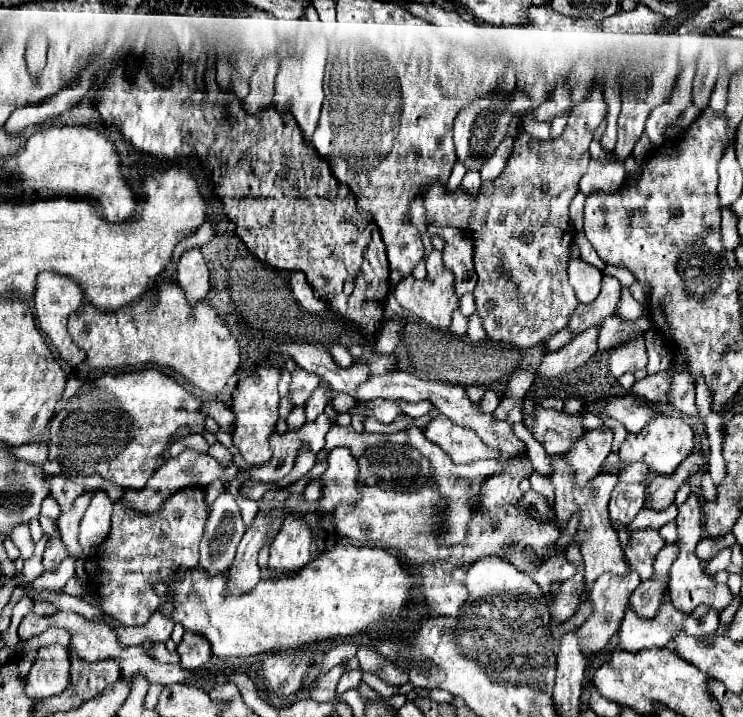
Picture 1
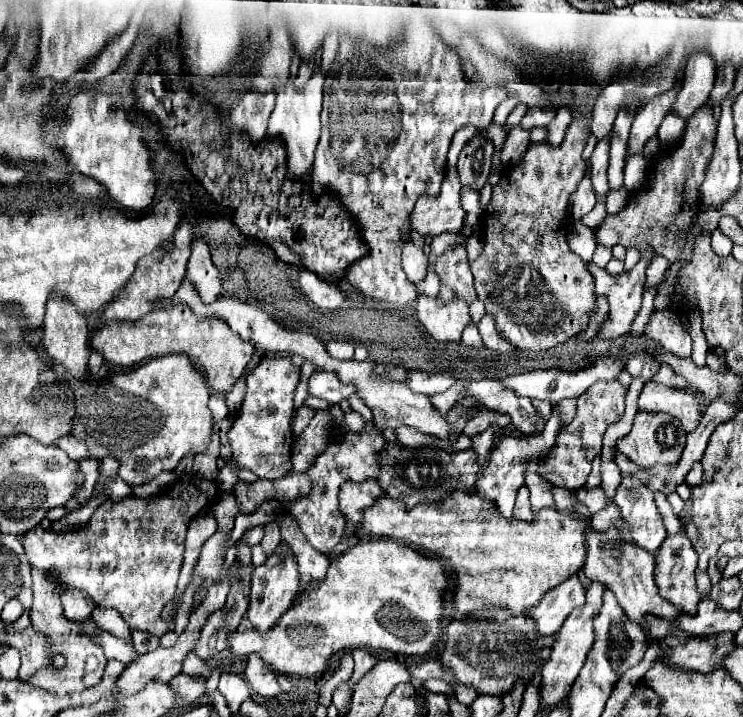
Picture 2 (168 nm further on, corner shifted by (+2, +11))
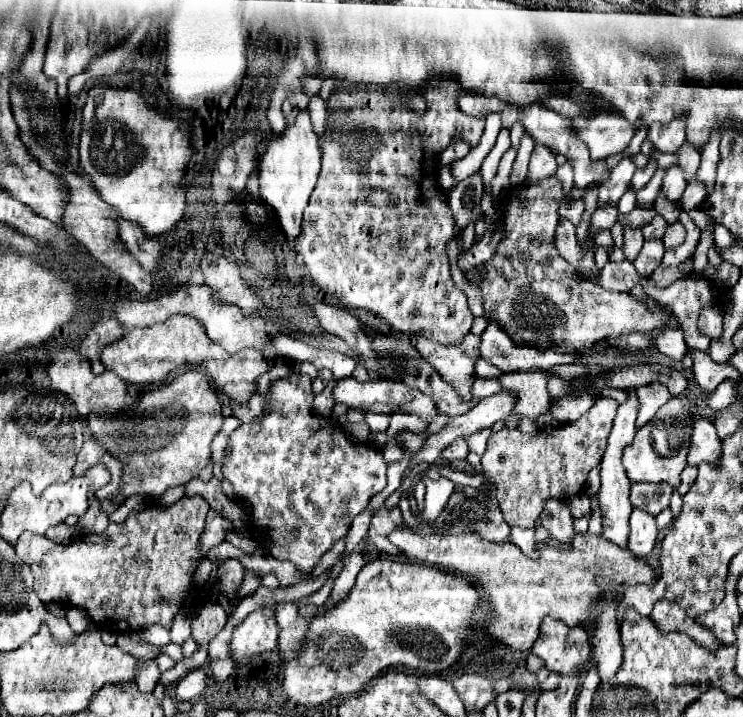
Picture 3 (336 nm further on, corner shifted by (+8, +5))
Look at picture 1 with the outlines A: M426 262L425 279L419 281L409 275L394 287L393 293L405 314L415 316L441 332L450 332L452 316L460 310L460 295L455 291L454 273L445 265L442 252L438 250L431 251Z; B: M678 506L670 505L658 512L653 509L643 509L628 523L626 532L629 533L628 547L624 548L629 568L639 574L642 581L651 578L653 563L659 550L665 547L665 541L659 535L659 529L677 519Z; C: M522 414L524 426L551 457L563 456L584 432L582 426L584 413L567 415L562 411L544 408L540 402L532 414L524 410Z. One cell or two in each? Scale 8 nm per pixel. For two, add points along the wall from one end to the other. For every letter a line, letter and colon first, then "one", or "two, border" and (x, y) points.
A: one
B: two, border (657, 531), (647, 527), (633, 530), (629, 534)
C: one

